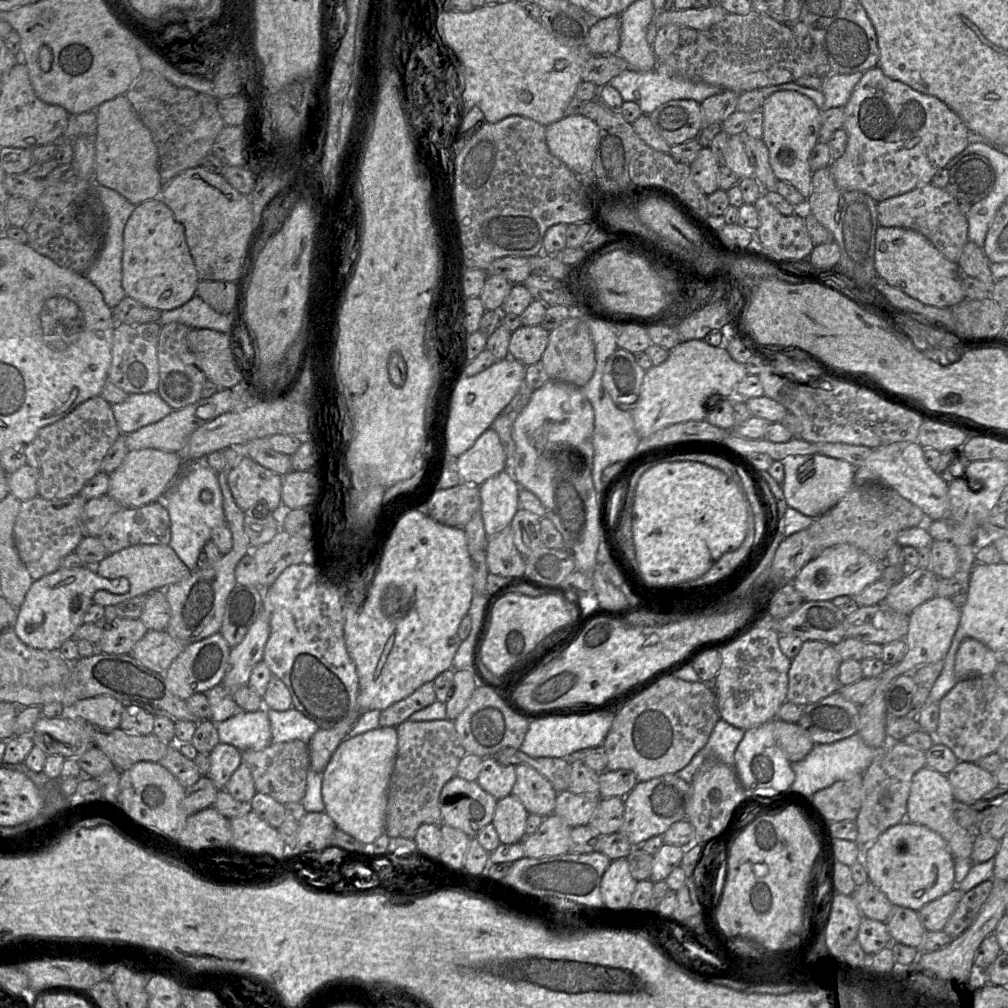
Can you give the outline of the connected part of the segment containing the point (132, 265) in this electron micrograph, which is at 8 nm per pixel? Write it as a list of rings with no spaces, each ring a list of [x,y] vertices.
[[[160,198],[149,199],[135,206],[123,232],[122,287],[125,295],[142,305],[167,311],[188,302],[197,293],[199,275],[185,238],[185,228]]]

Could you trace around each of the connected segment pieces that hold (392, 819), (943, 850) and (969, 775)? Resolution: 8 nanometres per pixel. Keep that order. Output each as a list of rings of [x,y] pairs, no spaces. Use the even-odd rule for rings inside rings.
[[[410,721],[397,727],[398,750],[390,777],[386,807],[385,834],[389,838],[414,839],[422,824],[442,826],[439,797],[444,785],[456,776],[458,765],[466,755],[454,721]]]
[[[907,820],[891,826],[863,850],[868,881],[881,890],[894,906],[919,911],[954,887],[954,857],[946,841],[926,826]]]
[[[958,761],[947,774],[955,801],[972,806],[998,786],[993,773],[974,762]]]

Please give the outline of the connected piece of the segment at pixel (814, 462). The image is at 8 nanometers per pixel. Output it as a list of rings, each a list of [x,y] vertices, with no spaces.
[[[812,454],[788,456],[782,462],[784,465],[782,490],[787,505],[808,517],[818,518],[828,512],[854,486],[856,467],[845,460]]]

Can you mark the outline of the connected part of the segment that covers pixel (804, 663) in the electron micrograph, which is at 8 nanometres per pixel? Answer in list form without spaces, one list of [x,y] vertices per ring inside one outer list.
[[[804,641],[799,653],[791,660],[786,700],[798,705],[807,705],[838,691],[838,670],[841,662],[834,645],[823,641]]]

